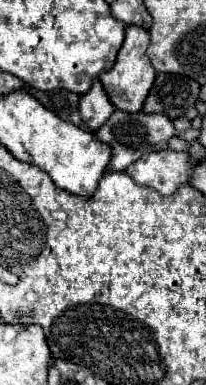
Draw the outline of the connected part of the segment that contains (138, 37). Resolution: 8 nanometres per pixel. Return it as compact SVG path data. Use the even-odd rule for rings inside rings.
M127 26L125 28L125 40L123 40L123 46L117 54L117 60L115 60L115 66L103 74L99 74L99 80L103 84L103 88L109 92L111 96L111 102L119 108L119 110L125 110L125 112L139 112L147 94L149 94L149 88L153 86L153 80L155 80L155 68L151 66L145 50L149 46L149 32L145 28L139 28L139 26Z

